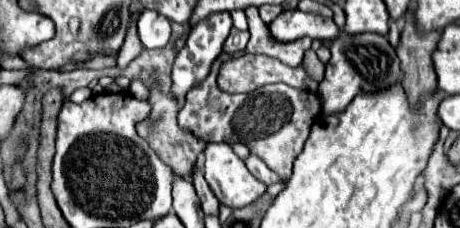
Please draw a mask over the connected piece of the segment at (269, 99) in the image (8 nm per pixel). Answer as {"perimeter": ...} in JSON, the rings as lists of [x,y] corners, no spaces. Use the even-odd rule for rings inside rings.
{"perimeter":[[[221,54],[213,62],[207,78],[187,92],[187,102],[179,112],[179,126],[191,130],[205,142],[241,142],[283,180],[289,180],[293,162],[301,154],[303,144],[309,136],[309,128],[321,112],[319,96],[295,90],[287,84],[263,86],[261,90],[249,94],[223,92],[217,86],[217,74],[219,66],[229,58],[233,56]]]}

